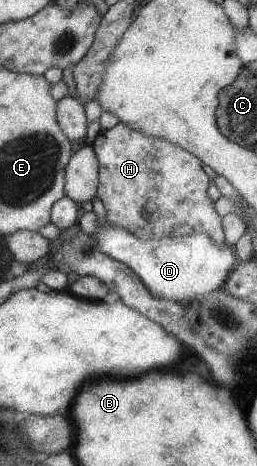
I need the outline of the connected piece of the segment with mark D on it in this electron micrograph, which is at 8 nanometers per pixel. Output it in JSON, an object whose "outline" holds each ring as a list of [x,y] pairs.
{"outline":[[[100,197],[92,199],[91,202],[92,211],[97,215],[97,231],[90,235],[92,249],[97,249],[128,265],[147,286],[153,297],[181,303],[207,295],[226,285],[228,275],[235,265],[235,253],[229,244],[219,245],[205,233],[143,241],[125,231],[123,227],[107,223],[107,210]]]}

